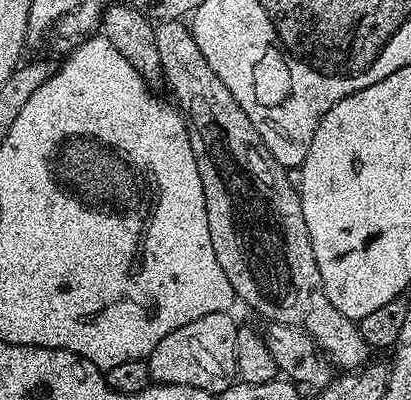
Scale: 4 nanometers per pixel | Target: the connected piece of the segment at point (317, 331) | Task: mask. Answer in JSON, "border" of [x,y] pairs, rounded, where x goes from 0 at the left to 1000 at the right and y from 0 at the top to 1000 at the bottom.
{"border":[[[448,50],[387,53],[375,68],[375,115],[384,115],[384,145],[399,178],[397,208],[409,210],[411,225],[428,238],[426,258],[433,263],[438,288],[448,293],[448,320],[462,345],[462,375],[472,375],[472,405],[482,405],[482,445],[491,445],[491,475],[501,495],[501,555],[511,565],[511,605],[521,615],[521,645],[530,655],[530,665],[540,665],[540,685],[550,685],[550,695],[560,695],[560,715],[574,728],[574,750],[582,758],[606,760],[628,788],[645,790],[645,803],[667,810],[710,810],[720,820],[735,823],[747,840],[759,843],[771,873],[786,883],[800,913],[818,918],[820,910],[827,925],[873,925],[888,918],[900,900],[900,890],[895,890],[900,873],[881,845],[873,808],[842,795],[842,785],[822,778],[803,755],[803,745],[793,745],[793,725],[783,715],[783,685],[774,685],[774,655],[764,645],[754,585],[745,575],[745,545],[735,535],[730,483],[713,443],[708,450],[701,443],[708,438],[662,393],[657,375],[637,355],[628,325],[618,325],[608,295],[599,295],[589,265],[579,265],[579,255],[569,255],[569,235],[560,235],[560,225],[550,225],[550,205],[540,205],[540,195],[530,195],[530,185],[521,185],[521,175],[511,165],[511,155],[501,155],[491,125],[482,125],[482,105],[467,93],[465,68]]]}

